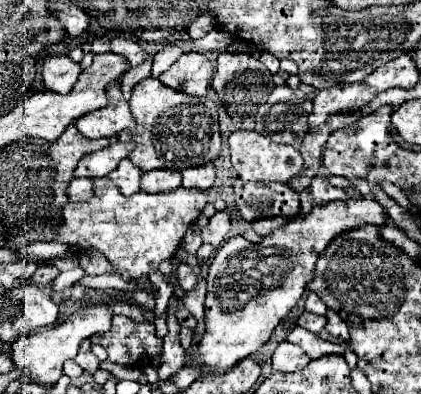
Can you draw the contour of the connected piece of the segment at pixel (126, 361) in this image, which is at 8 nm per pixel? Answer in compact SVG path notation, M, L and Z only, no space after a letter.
M114 316L110 332L96 334L90 341L104 346L108 360L122 366L140 366L162 354L154 322L138 324L128 316Z

